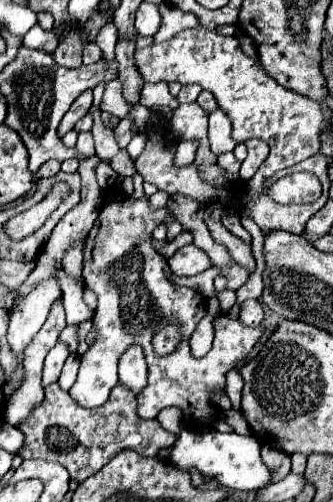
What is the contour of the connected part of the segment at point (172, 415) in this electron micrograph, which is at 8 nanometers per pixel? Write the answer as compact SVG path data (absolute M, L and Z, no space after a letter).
M167 407L167 409L163 409L161 413L159 413L159 423L167 429L167 431L171 431L171 433L181 433L181 429L183 429L183 413L181 413L181 409L175 409L175 407Z

